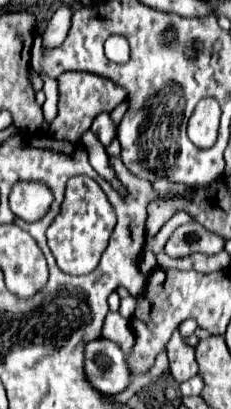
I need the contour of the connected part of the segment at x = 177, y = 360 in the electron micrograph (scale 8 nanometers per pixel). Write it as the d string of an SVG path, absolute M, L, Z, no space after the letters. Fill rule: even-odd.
M175 331L171 335L171 339L165 345L165 351L169 355L169 369L171 375L175 377L177 383L187 381L189 377L197 375L197 365L195 365L195 353L193 347L187 347L179 335L179 331Z

